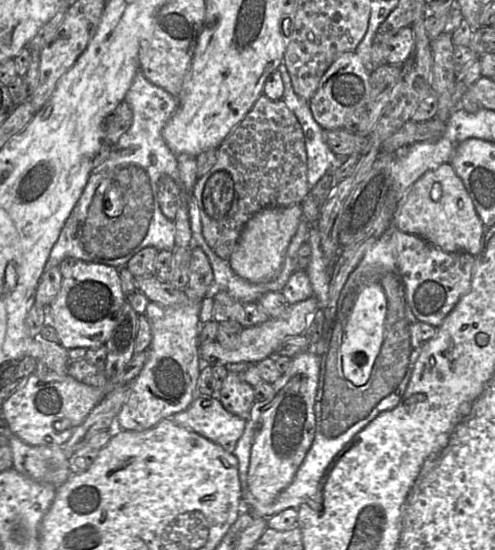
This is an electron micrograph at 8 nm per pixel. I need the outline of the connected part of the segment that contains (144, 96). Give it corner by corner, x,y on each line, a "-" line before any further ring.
139,70
124,97
124,102
132,110
132,125
118,142
112,145
108,159
90,174
78,202
51,248
44,269
59,266
67,257
120,269
143,248
153,247
158,251
172,251
175,248
175,225
160,209
158,183
161,177
169,176
182,188
177,155
168,148
162,136
163,128
177,110
177,99
164,89
150,83

